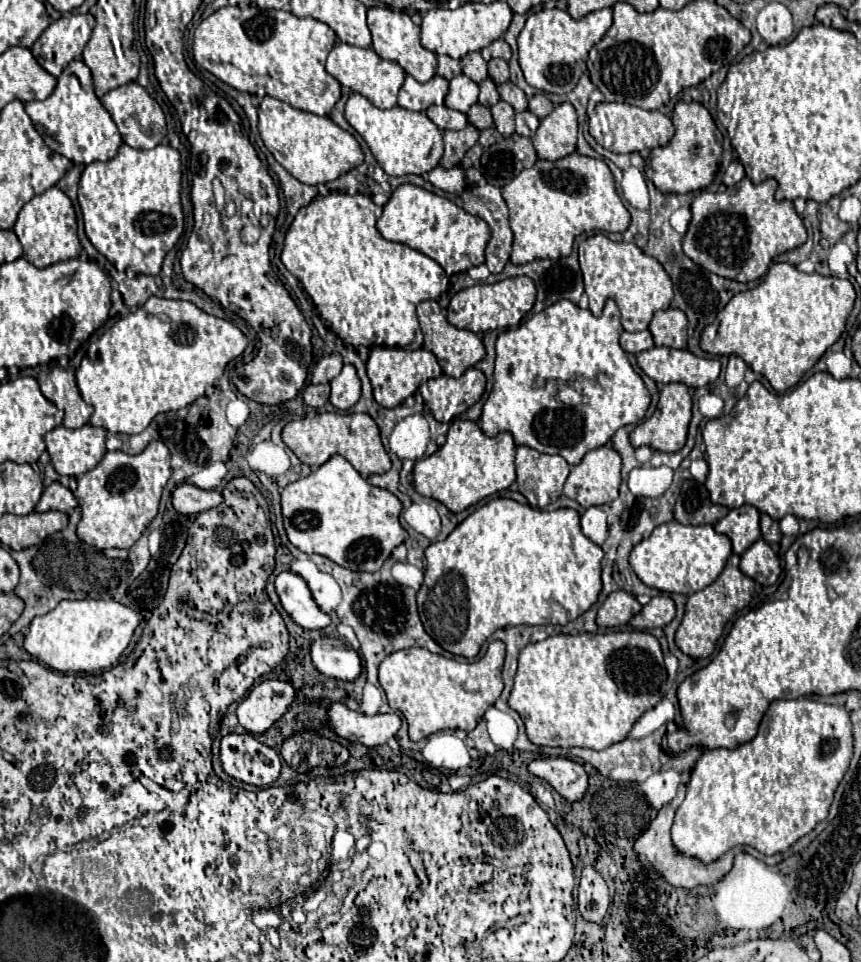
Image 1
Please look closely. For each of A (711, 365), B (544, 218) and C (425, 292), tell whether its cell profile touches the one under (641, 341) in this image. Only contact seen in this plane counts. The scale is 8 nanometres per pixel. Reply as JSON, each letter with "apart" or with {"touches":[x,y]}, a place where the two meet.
{"A":{"touches":[644,350]},"B":"apart","C":"apart"}

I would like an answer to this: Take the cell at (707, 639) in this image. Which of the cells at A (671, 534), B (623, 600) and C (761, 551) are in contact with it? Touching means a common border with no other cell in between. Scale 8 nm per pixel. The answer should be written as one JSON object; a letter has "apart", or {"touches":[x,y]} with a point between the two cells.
{"A":{"touches":[714,580]},"B":"apart","C":{"touches":[744,572]}}

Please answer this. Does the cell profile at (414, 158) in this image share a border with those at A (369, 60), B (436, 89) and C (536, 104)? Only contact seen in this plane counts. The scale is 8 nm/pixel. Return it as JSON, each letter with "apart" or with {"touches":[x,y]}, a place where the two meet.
{"A":{"touches":[371,101]},"B":{"touches":[409,109]},"C":"apart"}

